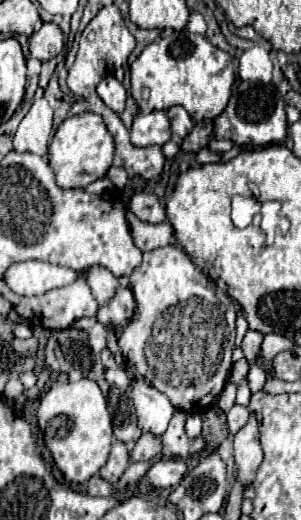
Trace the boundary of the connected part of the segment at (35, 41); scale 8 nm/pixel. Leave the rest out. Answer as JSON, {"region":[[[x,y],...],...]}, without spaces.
{"region":[[[44,23],[40,31],[30,35],[30,55],[48,61],[56,57],[64,49],[64,35],[56,23]]]}

